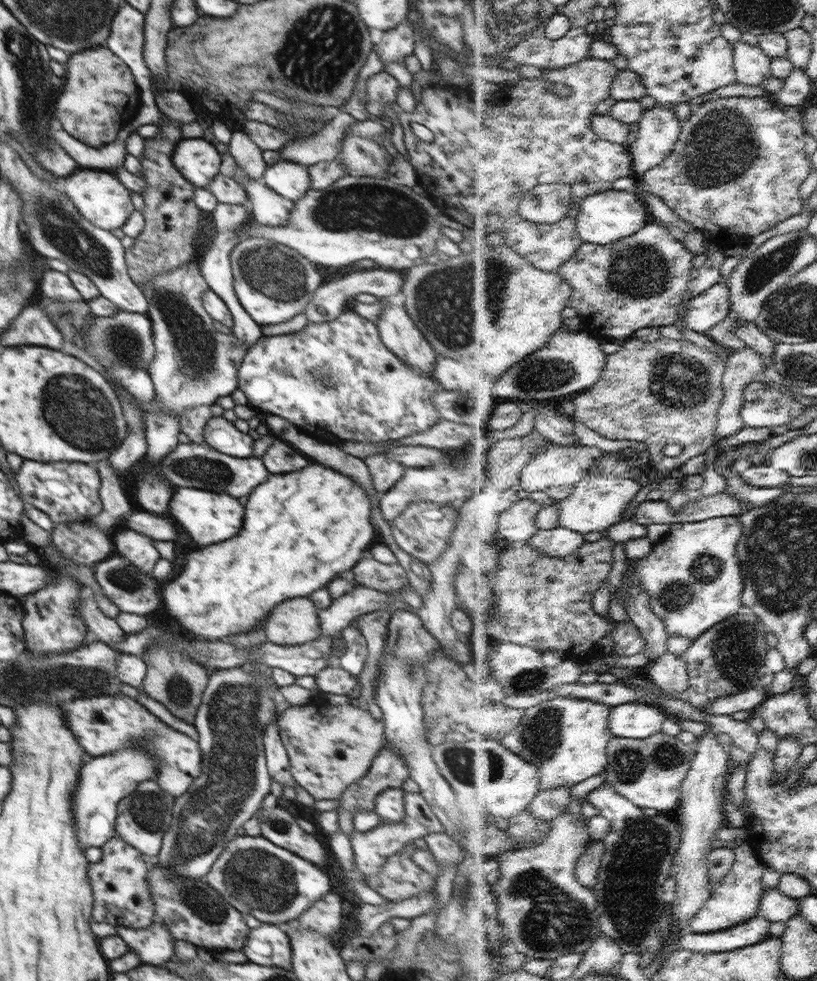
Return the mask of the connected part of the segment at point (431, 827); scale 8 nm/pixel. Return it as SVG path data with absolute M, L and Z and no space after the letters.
M405 792L404 804L406 815L400 821L386 824L380 823L376 828L365 833L354 830L352 835L349 836L355 862L361 872L364 873L364 878L376 875L388 857L403 851L404 846L414 839L434 834L434 832L444 833L442 823L436 818L421 793Z

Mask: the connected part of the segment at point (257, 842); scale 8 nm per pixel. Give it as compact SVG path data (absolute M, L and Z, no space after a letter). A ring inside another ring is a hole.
M262 835L234 836L205 879L238 912L244 916L252 914L262 923L273 925L297 919L314 901L332 891L330 878L318 865L276 846Z

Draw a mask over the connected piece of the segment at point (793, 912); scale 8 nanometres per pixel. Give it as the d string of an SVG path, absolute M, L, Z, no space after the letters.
M780 885L767 889L763 894L761 912L759 916L768 918L772 922L789 923L792 917L801 914L800 900L784 894Z

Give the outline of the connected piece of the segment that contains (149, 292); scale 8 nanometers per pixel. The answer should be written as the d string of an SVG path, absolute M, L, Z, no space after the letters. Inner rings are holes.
M200 262L184 263L170 271L154 275L149 286L140 289L148 301L146 315L152 323L154 339L154 360L148 370L154 383L154 398L145 406L146 411L168 411L174 415L182 415L182 411L196 405L212 405L220 396L231 395L238 388L238 367L248 351L248 346L240 346L232 334L224 334L216 330L212 317L202 304L202 295L209 290L209 285L200 270Z

